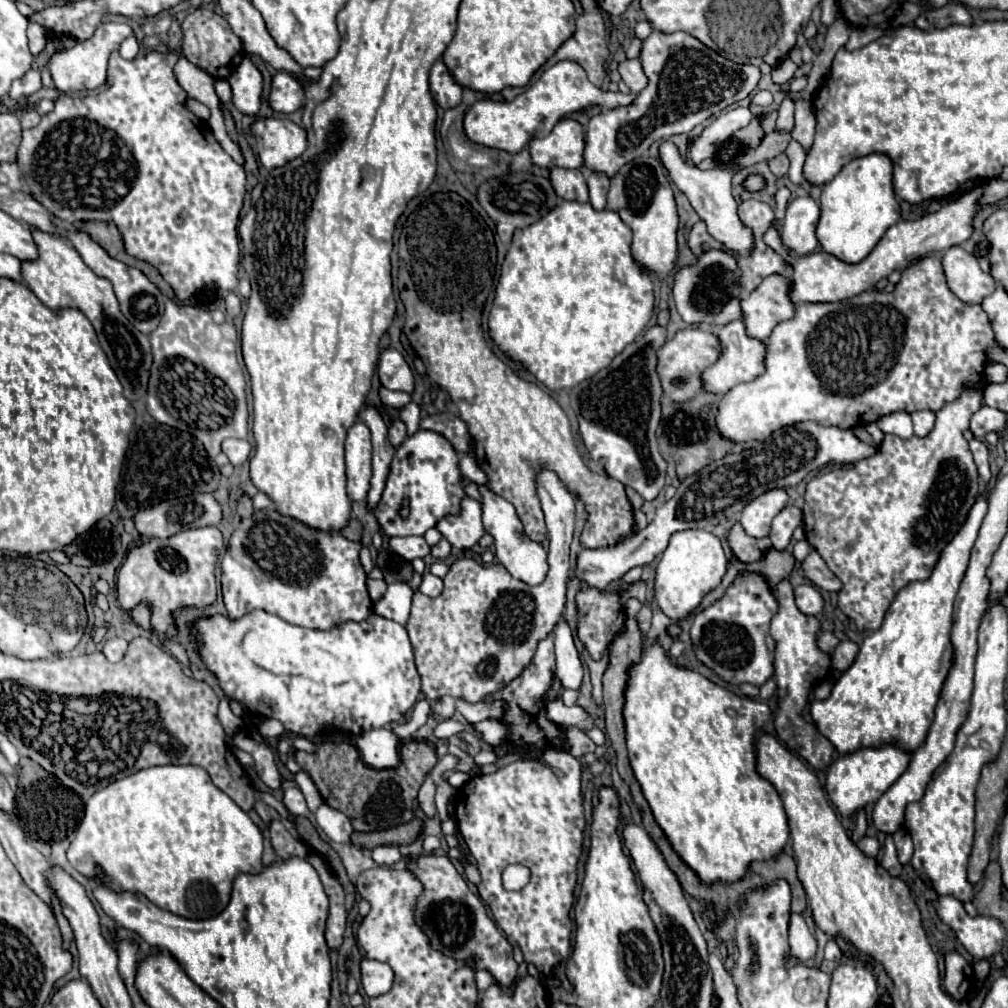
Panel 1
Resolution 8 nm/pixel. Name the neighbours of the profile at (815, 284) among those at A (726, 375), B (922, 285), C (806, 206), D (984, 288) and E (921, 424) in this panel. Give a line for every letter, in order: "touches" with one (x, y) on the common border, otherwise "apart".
A: apart
B: touches (835, 300)
C: touches (782, 240)
D: touches (950, 246)
E: apart

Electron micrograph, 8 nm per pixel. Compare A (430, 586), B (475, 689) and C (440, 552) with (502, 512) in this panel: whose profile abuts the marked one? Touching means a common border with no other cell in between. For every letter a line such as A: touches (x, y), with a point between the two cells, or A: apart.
A: apart
B: touches (523, 580)
C: apart

